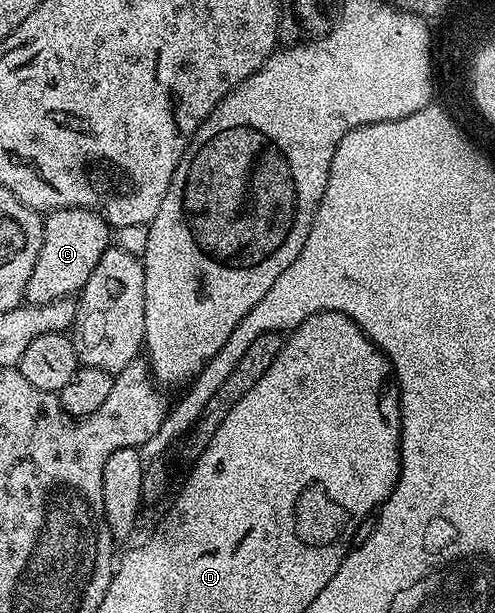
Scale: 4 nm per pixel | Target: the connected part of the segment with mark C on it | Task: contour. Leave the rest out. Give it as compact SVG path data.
M67 208L66 210L50 210L44 215L41 228L41 247L35 260L35 268L31 268L31 276L27 276L24 301L31 306L51 304L60 298L76 295L87 284L87 276L91 276L92 269L99 262L99 256L110 249L109 233L111 227L95 210L83 208Z

